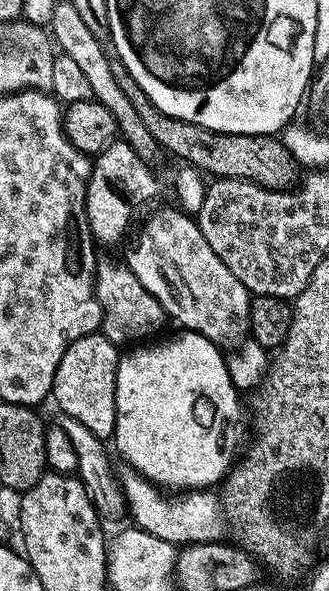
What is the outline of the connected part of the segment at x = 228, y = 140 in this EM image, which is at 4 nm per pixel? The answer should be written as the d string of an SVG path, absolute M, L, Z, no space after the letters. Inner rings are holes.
M134 84L127 87L127 92L128 98L134 104L134 108L142 120L142 124L146 124L146 128L150 128L150 132L156 137L156 142L159 143L161 149L166 154L170 153L176 158L181 158L184 164L187 164L201 175L209 176L208 174L213 174L211 177L216 180L240 179L274 191L291 191L297 185L302 174L301 167L292 158L291 152L287 150L279 137L261 136L255 138L245 134L216 134L212 130L207 130L201 126L195 126L182 120L174 120L170 116L161 114L159 110L154 109L152 101Z

